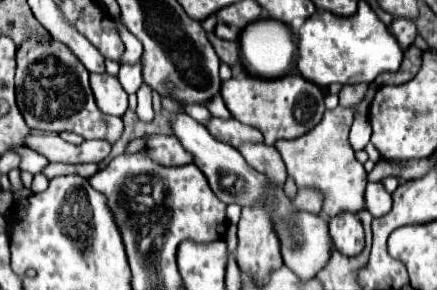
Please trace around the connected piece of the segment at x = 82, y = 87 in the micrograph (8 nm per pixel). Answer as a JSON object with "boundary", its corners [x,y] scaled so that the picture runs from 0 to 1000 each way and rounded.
{"boundary":[[[73,114],[50,141],[37,183],[37,355],[69,445],[96,452],[162,452],[192,479],[270,486],[279,466],[279,410],[238,397],[220,355],[201,286],[201,245],[174,203],[165,169],[124,128]]]}

